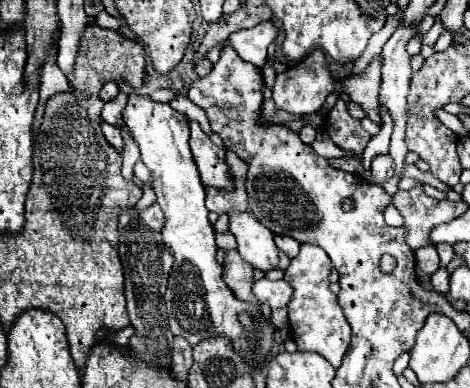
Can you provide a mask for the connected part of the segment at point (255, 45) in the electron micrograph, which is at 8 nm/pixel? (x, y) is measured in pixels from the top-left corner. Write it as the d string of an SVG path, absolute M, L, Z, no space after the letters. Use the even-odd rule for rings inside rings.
M264 21L256 27L232 33L228 37L228 45L244 61L248 61L248 63L256 65L258 69L262 69L266 65L266 49L276 39L276 35L278 35L278 29L270 21Z

